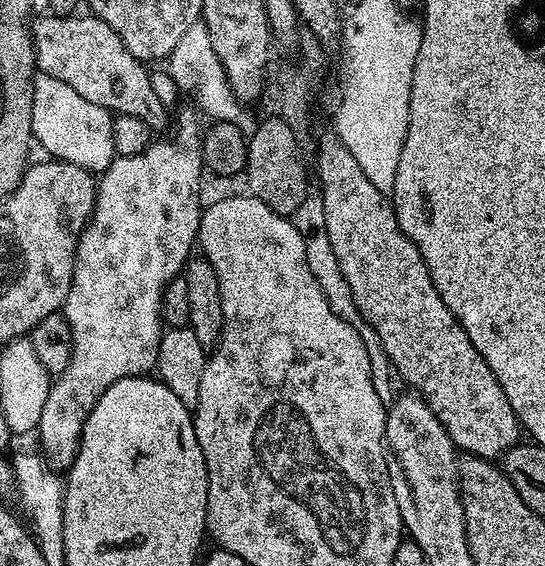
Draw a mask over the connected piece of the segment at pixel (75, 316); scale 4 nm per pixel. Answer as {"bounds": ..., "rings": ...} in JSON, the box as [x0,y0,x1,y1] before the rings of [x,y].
{"bounds":[37,114,204,472],"rings":[[[183,114],[179,118],[179,127],[175,130],[175,139],[172,142],[152,141],[139,154],[116,157],[111,163],[111,167],[102,171],[97,178],[97,189],[95,191],[95,210],[91,213],[91,218],[87,222],[87,227],[83,229],[83,234],[79,237],[77,252],[75,253],[75,267],[73,268],[73,280],[69,284],[69,296],[63,301],[62,314],[67,318],[69,332],[73,336],[73,356],[69,356],[69,368],[61,372],[51,384],[49,397],[45,400],[45,408],[41,412],[41,420],[37,437],[43,445],[42,453],[47,462],[56,471],[63,472],[70,467],[76,452],[79,450],[79,437],[83,435],[83,425],[89,416],[89,412],[97,404],[97,400],[118,378],[138,378],[147,376],[155,370],[155,361],[159,351],[159,342],[163,338],[165,323],[163,320],[163,293],[168,284],[174,278],[180,277],[184,266],[187,265],[188,258],[192,257],[191,245],[196,245],[199,237],[199,220],[201,217],[201,205],[199,206],[199,170],[204,169],[203,147],[201,145],[201,126],[195,123],[195,118],[191,114]]]}

